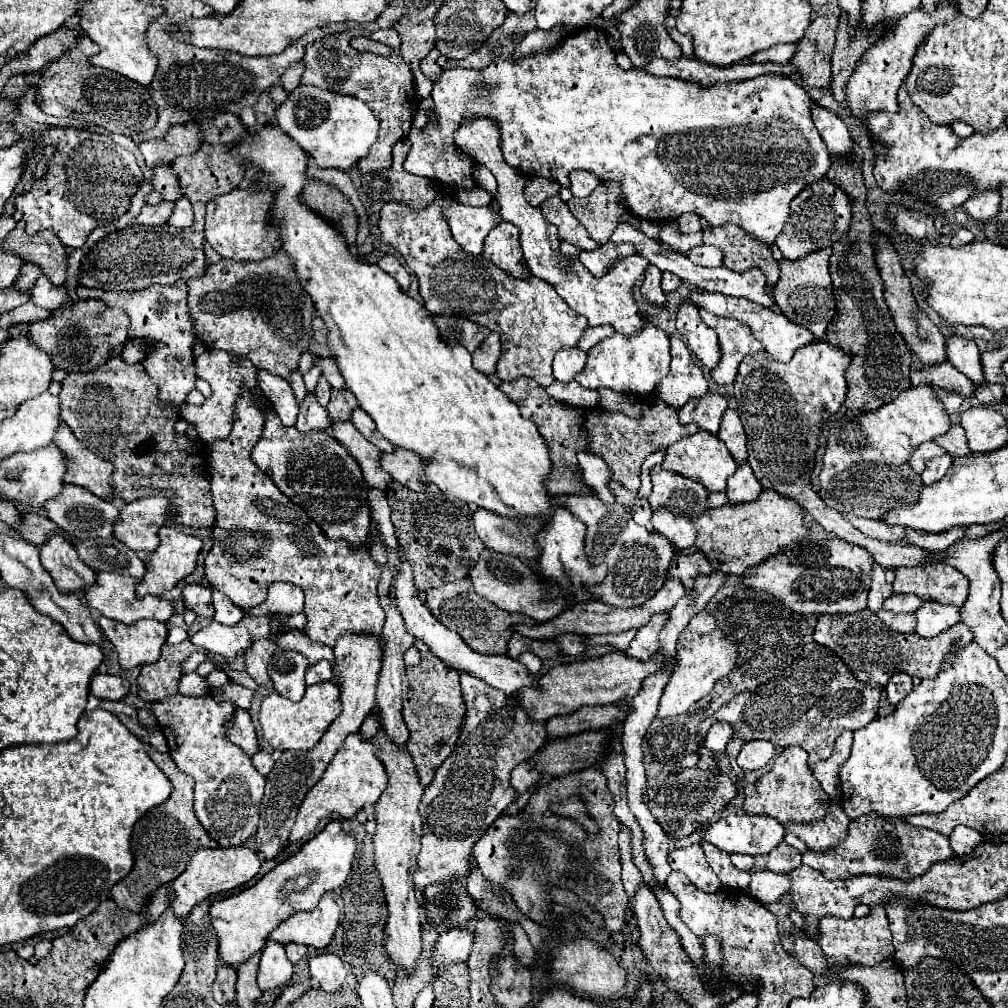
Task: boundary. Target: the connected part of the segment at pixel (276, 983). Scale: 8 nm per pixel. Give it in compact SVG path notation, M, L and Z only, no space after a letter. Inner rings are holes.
M267 940L261 952L261 964L257 972L259 990L271 990L283 986L293 976L293 964L289 962L283 944Z

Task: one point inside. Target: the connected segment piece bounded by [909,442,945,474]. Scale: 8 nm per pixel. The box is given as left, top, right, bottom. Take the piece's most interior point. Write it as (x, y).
(918, 458)

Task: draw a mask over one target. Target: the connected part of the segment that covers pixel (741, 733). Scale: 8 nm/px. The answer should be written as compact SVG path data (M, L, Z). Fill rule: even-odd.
M809 642L803 648L801 658L797 658L781 676L755 690L741 692L709 720L701 722L697 736L703 742L715 720L727 720L735 730L735 738L727 744L727 754L731 758L737 758L743 742L765 738L775 746L801 746L809 752L809 764L813 766L817 760L831 756L833 744L843 730L859 730L877 718L879 700L881 688L867 688L867 684L855 680L855 674L839 656L835 656L835 652L817 642Z

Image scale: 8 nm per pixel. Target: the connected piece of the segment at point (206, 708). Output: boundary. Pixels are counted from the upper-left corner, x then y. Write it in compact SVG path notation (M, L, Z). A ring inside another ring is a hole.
M129 694L125 702L145 708L149 706L167 738L169 754L177 768L195 780L195 816L209 832L209 836L223 848L245 844L247 838L255 836L259 824L259 804L263 800L265 778L253 768L249 756L223 736L225 724L235 708L233 702L215 702L211 696L189 698L175 694L169 700L145 704L139 696ZM235 788L239 790L239 806L235 804Z

